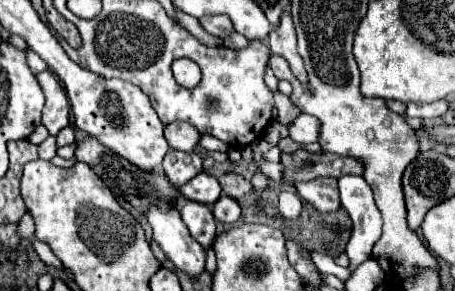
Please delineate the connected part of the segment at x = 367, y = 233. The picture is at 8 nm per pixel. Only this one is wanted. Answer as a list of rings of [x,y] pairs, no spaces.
[[[339,177],[341,205],[353,221],[353,231],[347,241],[345,253],[349,255],[349,271],[353,273],[363,261],[371,257],[371,247],[382,233],[381,211],[375,205],[373,191],[363,177]]]

